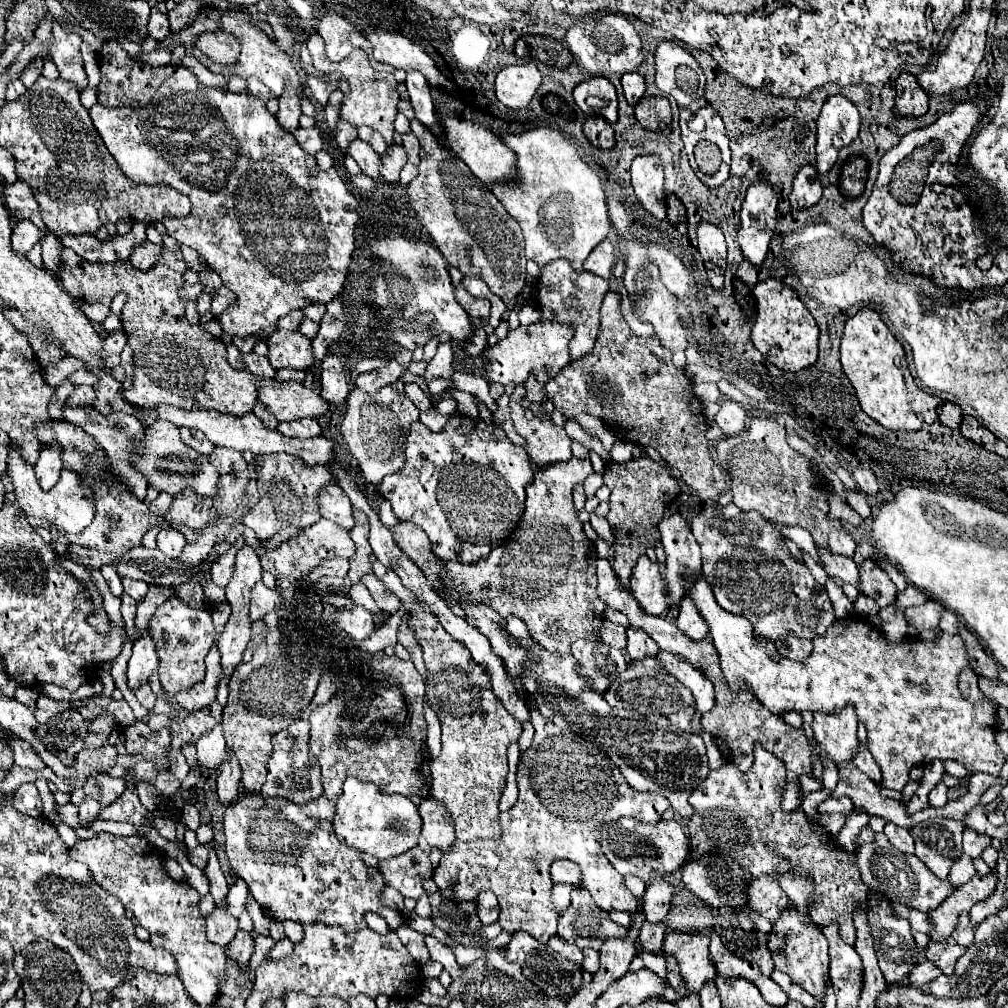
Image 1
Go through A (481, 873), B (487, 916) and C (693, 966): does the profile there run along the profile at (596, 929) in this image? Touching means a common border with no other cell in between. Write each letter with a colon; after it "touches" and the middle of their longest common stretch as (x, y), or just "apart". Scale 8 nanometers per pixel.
A: touches (595, 900)
B: apart
C: apart

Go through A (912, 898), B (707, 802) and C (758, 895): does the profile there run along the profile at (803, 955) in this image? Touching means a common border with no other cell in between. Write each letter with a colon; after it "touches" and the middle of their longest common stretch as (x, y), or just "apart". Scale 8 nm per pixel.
A: apart
B: touches (811, 899)
C: touches (786, 896)

